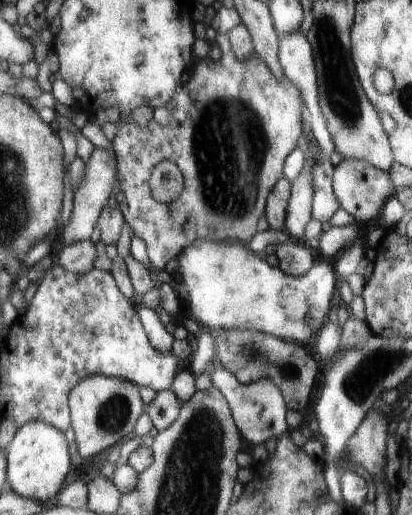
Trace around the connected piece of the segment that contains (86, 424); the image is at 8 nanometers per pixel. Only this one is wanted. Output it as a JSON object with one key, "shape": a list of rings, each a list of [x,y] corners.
{"shape":[[[93,375],[81,382],[72,392],[72,428],[76,435],[79,454],[93,458],[103,450],[115,446],[135,430],[139,418],[147,412],[147,405],[141,396],[141,386],[134,382],[105,375]]]}

